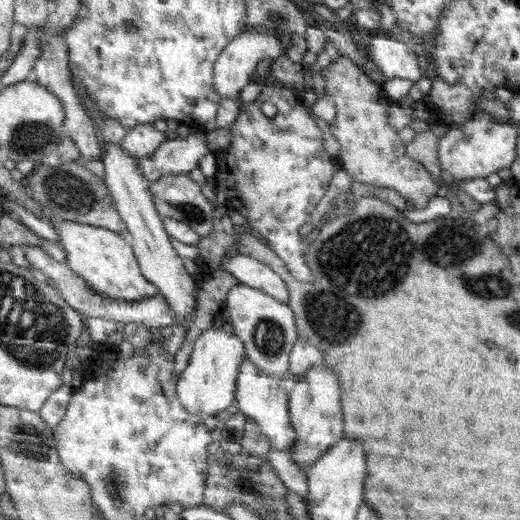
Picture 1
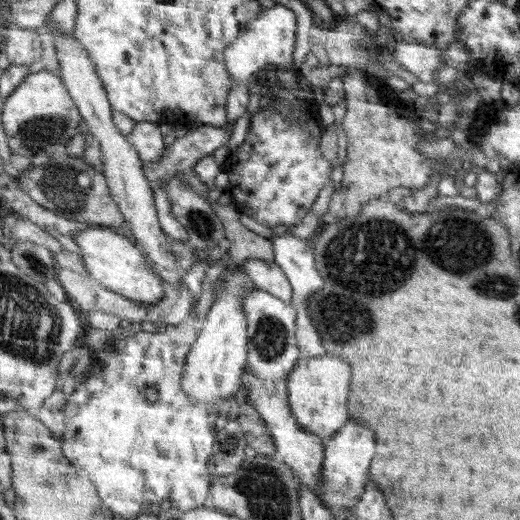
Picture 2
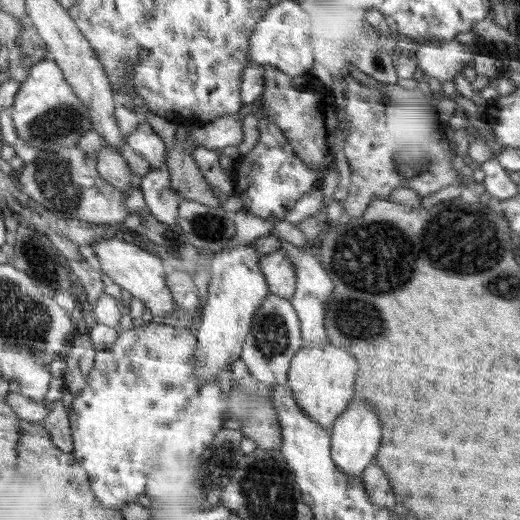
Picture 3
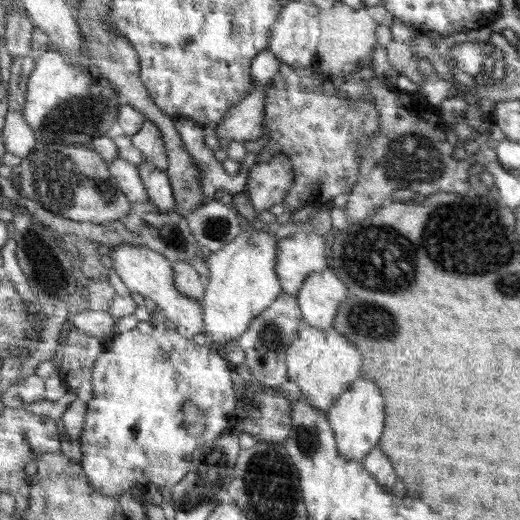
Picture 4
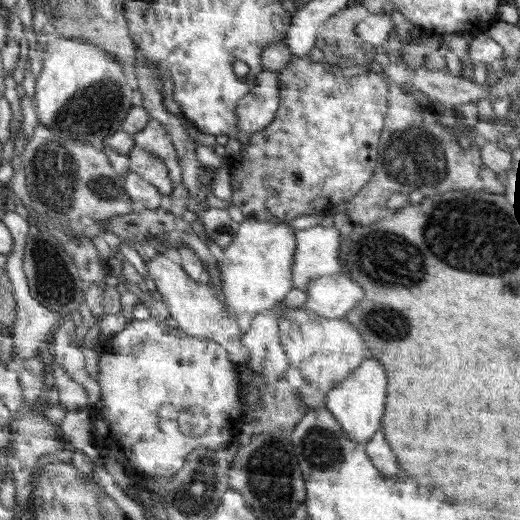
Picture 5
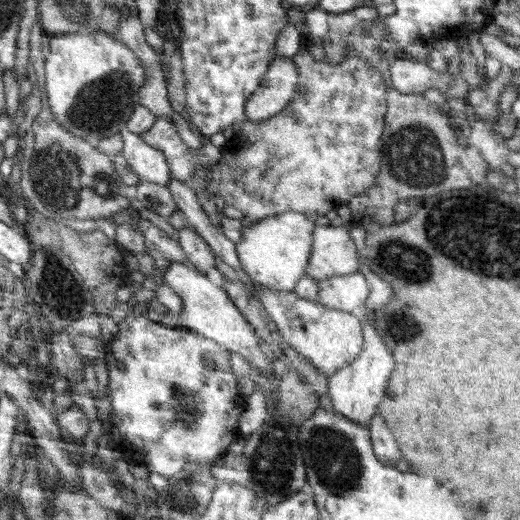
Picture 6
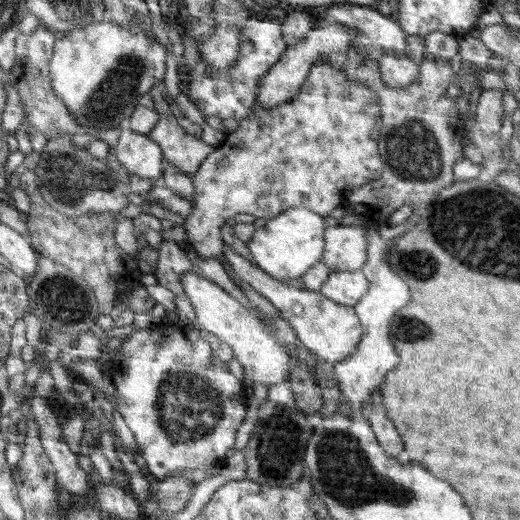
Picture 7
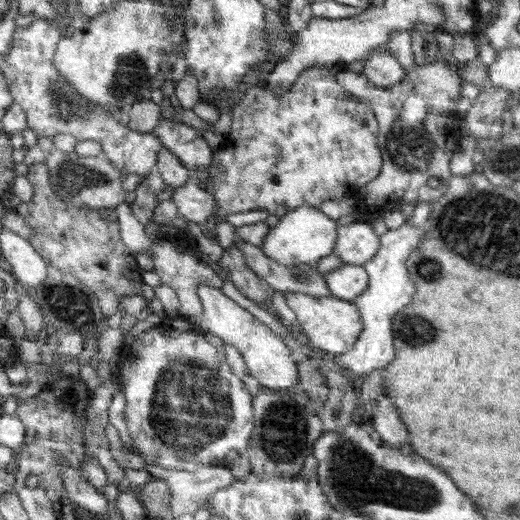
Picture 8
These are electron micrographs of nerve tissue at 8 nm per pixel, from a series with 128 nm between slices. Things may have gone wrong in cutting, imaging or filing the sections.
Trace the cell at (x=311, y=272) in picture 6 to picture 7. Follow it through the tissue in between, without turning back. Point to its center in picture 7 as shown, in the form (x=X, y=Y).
(x=346, y=249)

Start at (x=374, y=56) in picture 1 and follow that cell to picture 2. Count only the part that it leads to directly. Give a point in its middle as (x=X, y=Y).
(x=422, y=61)

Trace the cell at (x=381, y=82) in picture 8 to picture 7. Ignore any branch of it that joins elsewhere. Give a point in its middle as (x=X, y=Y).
(x=398, y=71)

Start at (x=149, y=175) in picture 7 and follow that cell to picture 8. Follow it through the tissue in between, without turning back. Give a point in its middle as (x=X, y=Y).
(x=55, y=107)

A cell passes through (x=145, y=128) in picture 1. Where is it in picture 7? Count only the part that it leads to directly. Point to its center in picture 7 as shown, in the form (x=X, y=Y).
(x=182, y=151)

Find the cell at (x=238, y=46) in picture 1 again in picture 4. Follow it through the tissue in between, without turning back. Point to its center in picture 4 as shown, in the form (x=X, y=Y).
(x=294, y=40)

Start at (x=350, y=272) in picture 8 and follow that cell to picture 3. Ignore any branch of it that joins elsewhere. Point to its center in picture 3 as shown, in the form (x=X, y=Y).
(x=314, y=286)

